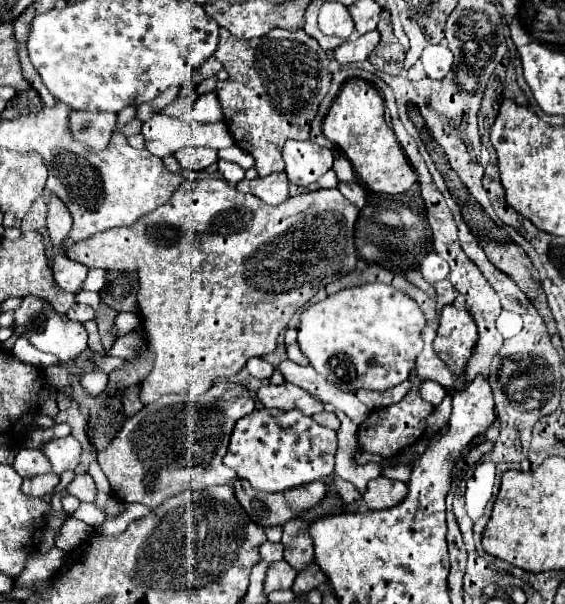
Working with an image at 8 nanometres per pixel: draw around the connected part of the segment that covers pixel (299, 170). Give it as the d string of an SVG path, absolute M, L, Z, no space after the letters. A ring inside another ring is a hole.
M285 141L283 161L289 183L309 187L333 167L333 153L313 141Z

